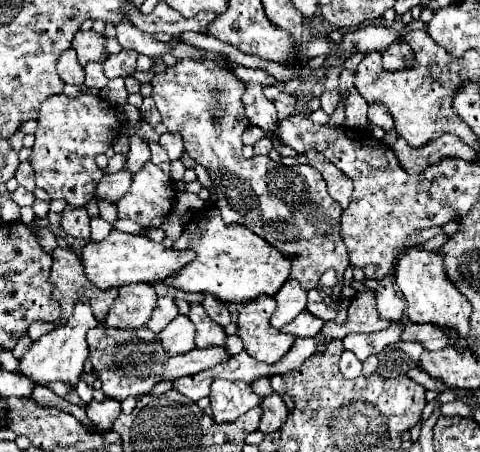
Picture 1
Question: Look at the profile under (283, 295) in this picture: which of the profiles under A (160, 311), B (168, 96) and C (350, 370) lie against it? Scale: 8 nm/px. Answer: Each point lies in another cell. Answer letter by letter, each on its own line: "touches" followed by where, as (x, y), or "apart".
A: apart
B: touches (299, 283)
C: apart

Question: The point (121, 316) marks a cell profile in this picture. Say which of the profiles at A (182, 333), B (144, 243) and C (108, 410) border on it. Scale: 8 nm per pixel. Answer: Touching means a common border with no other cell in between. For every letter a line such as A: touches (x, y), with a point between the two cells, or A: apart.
A: apart
B: touches (136, 283)
C: apart

